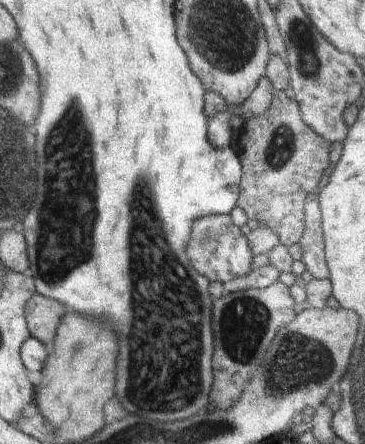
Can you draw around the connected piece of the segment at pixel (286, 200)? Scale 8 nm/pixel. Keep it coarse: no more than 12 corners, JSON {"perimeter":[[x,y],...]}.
{"perimeter":[[276,91],[241,126],[237,206],[279,243],[305,230],[305,197],[331,143]]}

